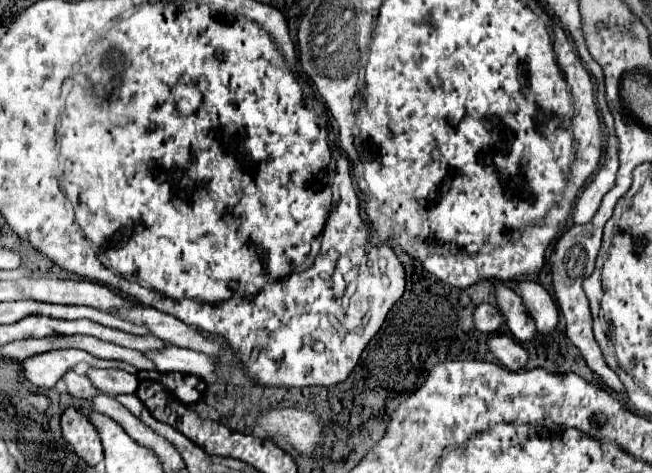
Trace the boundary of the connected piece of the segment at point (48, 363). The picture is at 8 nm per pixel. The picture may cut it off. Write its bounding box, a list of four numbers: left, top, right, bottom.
[22,349,138,389]

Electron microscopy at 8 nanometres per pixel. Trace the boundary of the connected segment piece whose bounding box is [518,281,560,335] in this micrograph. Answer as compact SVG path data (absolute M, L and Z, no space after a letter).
M520 281L520 295L524 299L524 305L528 307L532 319L536 321L538 333L548 335L556 329L558 325L558 307L554 299L548 295L548 291L534 283L534 281Z

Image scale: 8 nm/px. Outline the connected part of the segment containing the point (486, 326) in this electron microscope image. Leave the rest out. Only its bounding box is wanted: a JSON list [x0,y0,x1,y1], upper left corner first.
[474,303,504,333]

